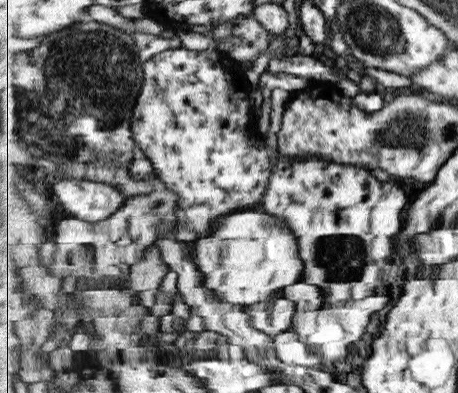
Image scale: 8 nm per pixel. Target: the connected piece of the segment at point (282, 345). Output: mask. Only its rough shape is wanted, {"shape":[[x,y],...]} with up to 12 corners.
{"shape":[[295,330],[274,337],[276,355],[288,367],[320,366],[321,356]]}

